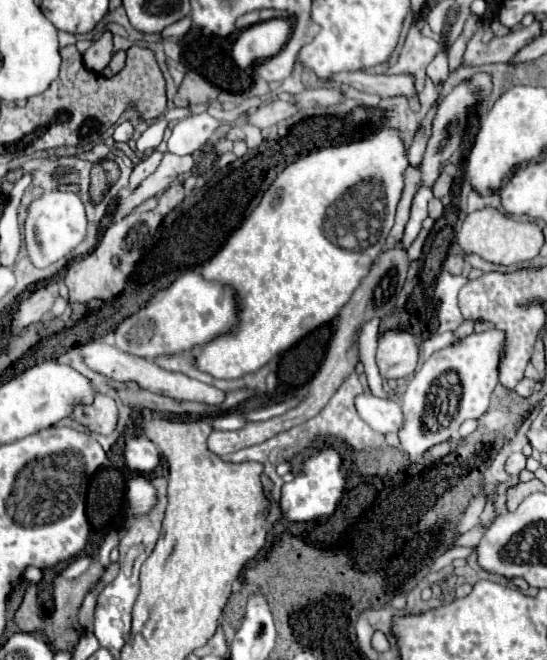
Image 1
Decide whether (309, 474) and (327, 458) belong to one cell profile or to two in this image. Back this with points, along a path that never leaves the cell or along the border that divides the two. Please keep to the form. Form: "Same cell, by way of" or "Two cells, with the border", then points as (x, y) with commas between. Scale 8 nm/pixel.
Same cell, by way of (316, 461)

